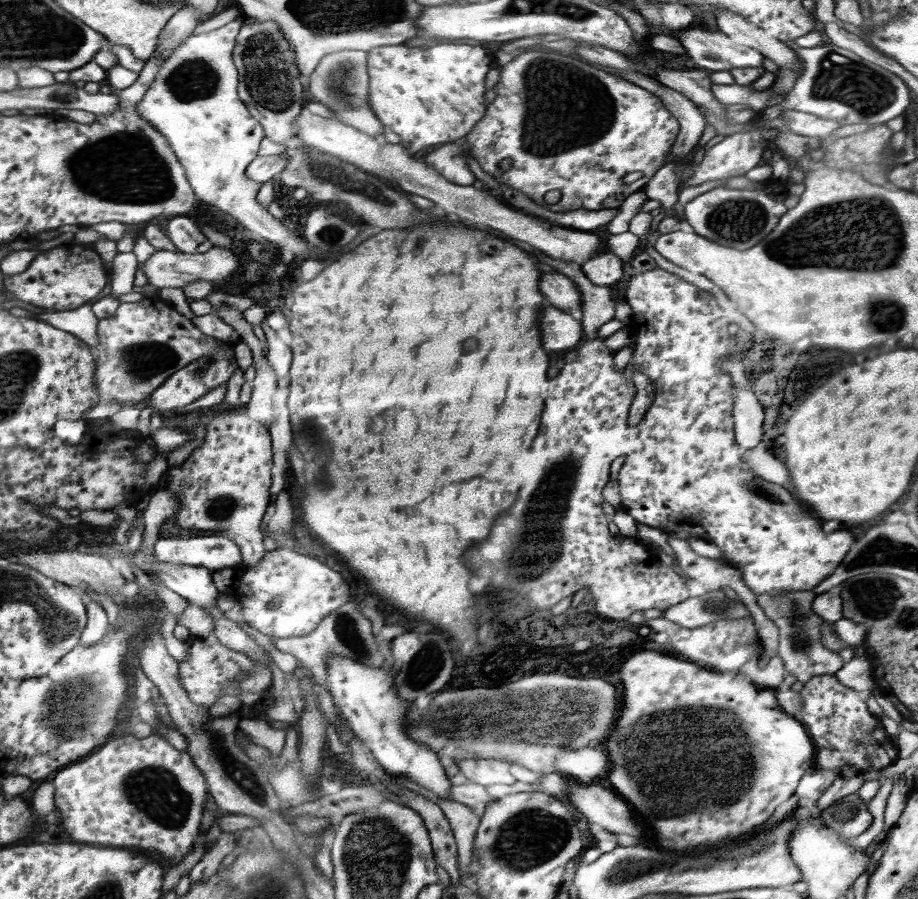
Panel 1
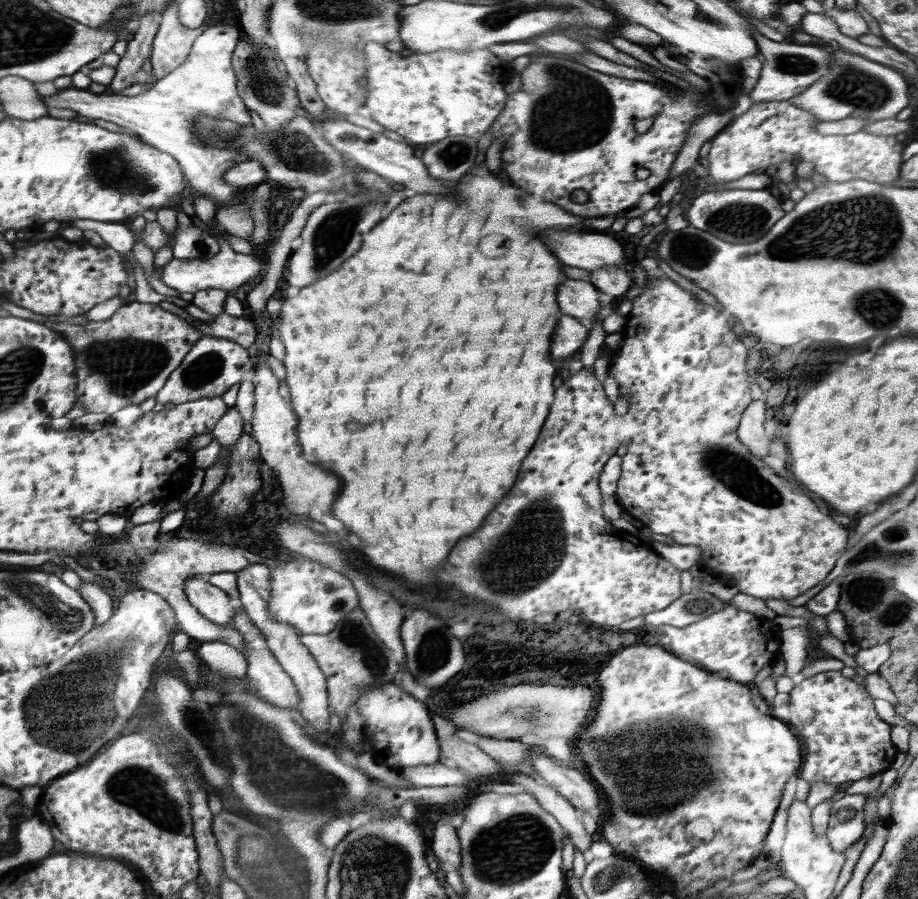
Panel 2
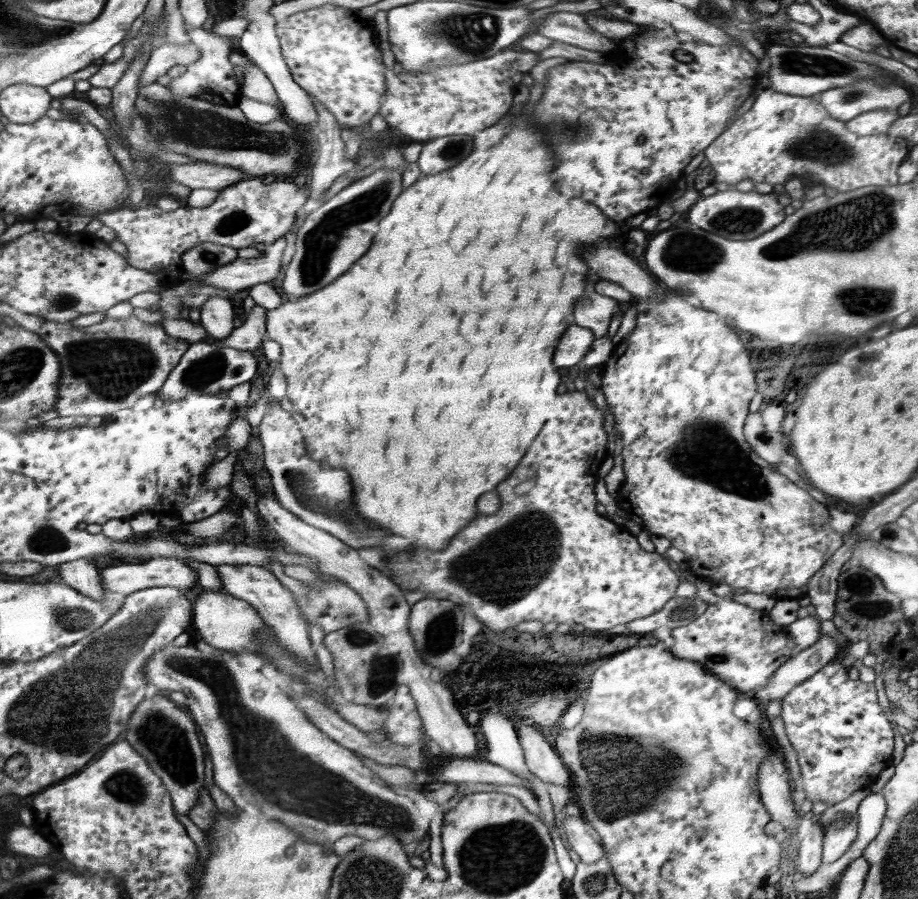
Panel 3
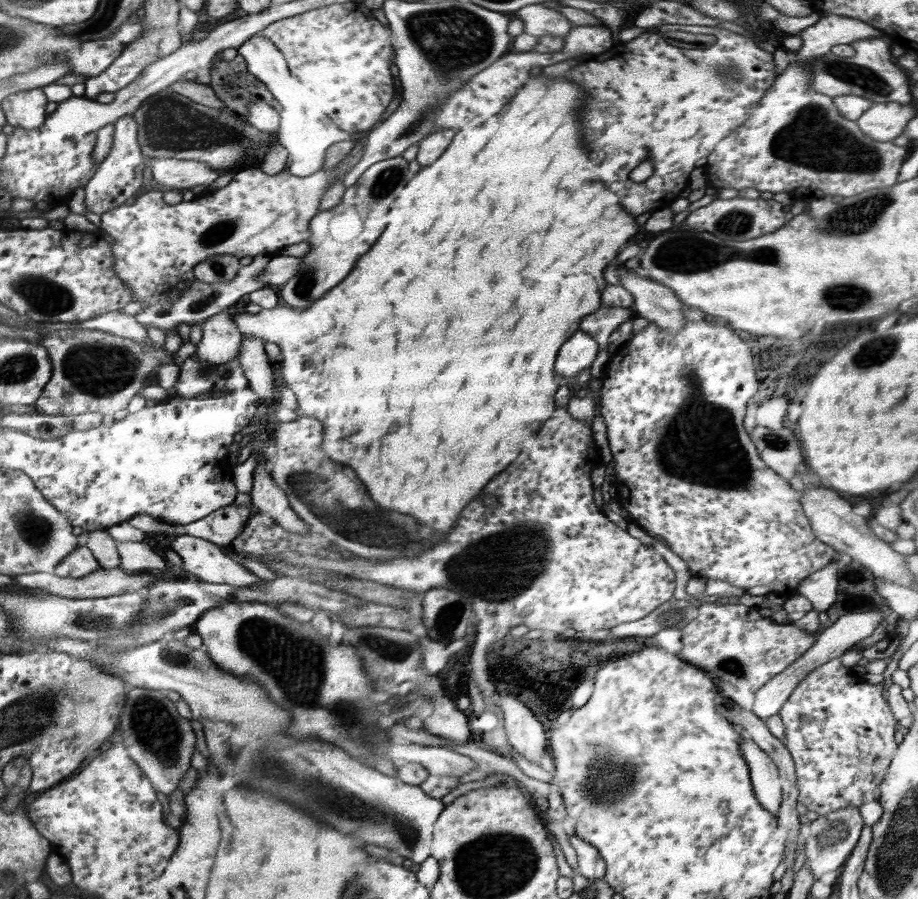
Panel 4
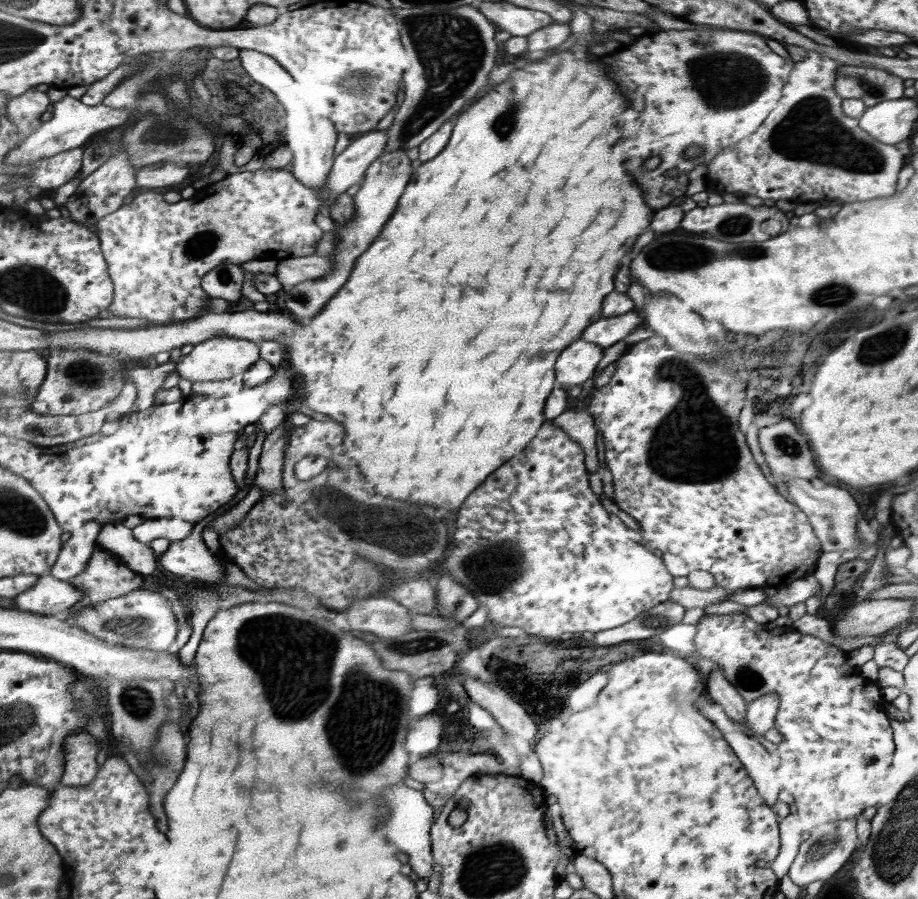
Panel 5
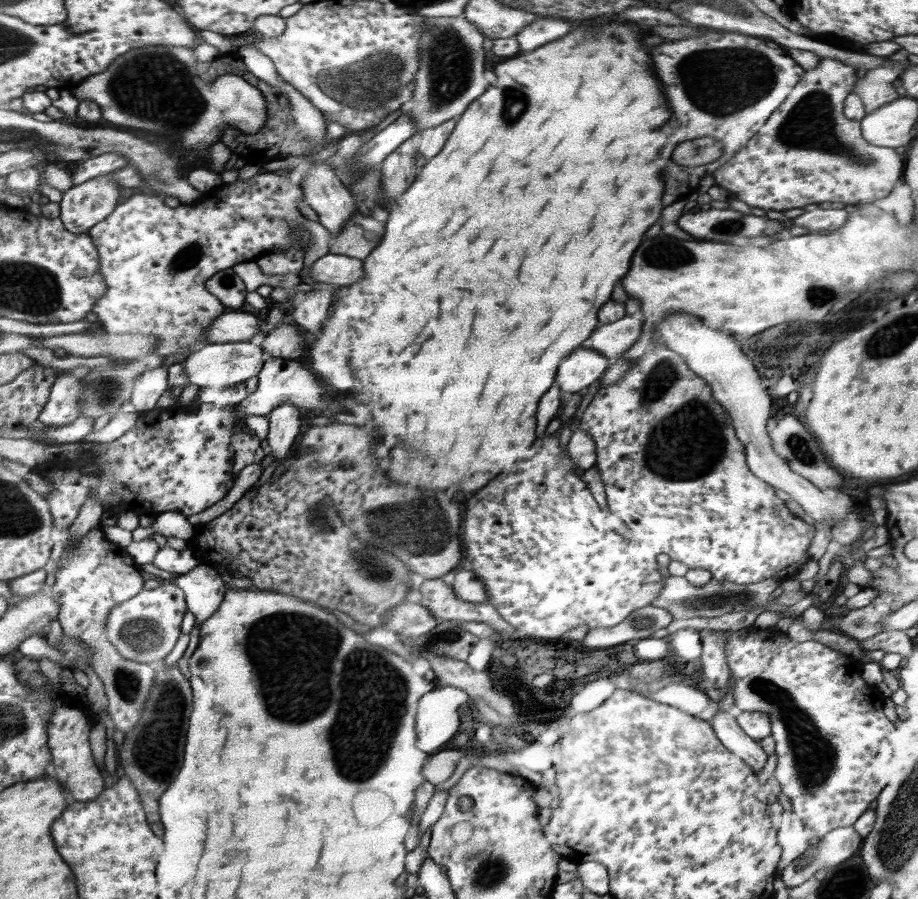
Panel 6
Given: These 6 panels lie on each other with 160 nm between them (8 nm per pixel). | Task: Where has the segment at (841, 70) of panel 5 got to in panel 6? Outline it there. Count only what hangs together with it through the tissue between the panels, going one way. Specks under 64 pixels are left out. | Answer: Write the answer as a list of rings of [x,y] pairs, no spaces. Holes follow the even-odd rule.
[[[880,66],[869,70],[862,79],[855,79],[852,93],[856,92],[860,95],[866,114],[899,98],[896,89],[890,86],[896,80],[896,72],[900,74],[900,68]]]

